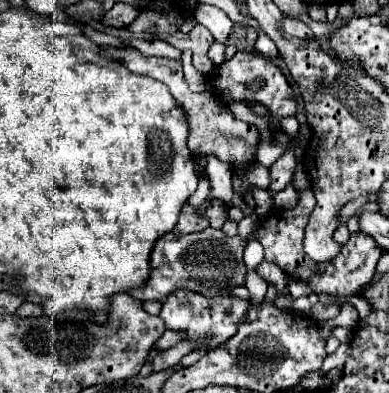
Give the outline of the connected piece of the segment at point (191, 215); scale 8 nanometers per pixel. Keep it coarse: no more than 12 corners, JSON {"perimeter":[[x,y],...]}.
{"perimeter":[[186,201],[172,233],[196,233],[210,225],[206,213]]}

